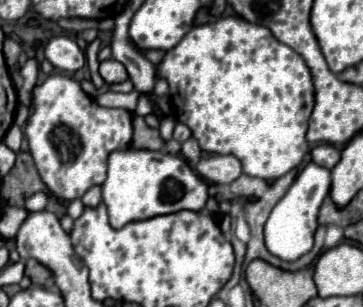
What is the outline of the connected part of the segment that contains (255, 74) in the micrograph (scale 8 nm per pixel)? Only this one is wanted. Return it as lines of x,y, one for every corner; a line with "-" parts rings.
226,16
204,26
194,26
178,46
166,52
164,60
156,66
156,76
168,80
172,102
178,104
178,120
192,130
200,148
204,152
236,156
248,176
278,180
294,170
310,150
306,140
308,118
314,108
310,68
296,50
278,42
262,24

